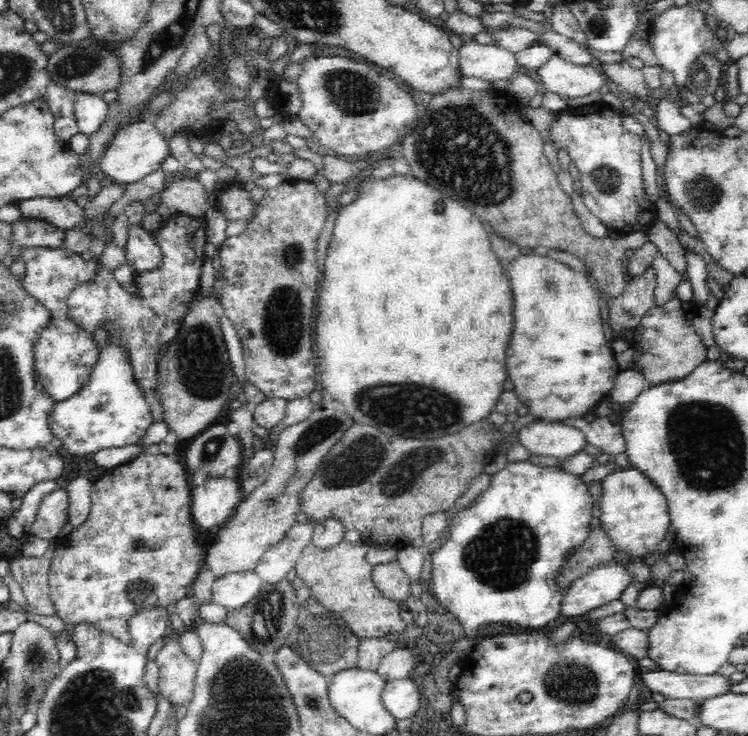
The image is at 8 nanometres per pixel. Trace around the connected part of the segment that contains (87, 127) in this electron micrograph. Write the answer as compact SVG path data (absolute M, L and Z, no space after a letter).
M78 92L75 96L74 114L82 134L94 134L107 117L108 104L99 94Z

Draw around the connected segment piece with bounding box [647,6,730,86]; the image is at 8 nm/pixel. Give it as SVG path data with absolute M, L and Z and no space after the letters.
M672 6L670 10L662 12L653 23L652 32L647 34L649 44L660 61L662 70L672 72L675 76L675 84L678 86L684 85L690 77L690 66L696 62L698 56L712 54L721 66L730 60L729 53L723 47L721 40L706 26L703 11L694 10L690 6L682 6L682 8Z

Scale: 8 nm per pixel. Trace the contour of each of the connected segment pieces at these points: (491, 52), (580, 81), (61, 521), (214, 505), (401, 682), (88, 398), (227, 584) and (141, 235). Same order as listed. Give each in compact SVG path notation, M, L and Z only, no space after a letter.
M473 38L464 39L464 44L458 49L459 52L459 69L462 76L474 76L487 80L489 83L502 80L504 78L512 78L518 70L515 54L506 51L501 45L490 44L481 45L474 41Z
M553 55L544 66L537 69L537 76L547 92L573 99L599 90L608 81L599 66L576 66Z
M66 489L50 491L39 504L36 518L32 521L30 535L50 542L62 532L68 521L68 495Z
M210 480L191 489L193 521L202 532L217 533L242 502L240 485L234 480Z
M404 678L385 684L381 692L384 708L398 720L411 718L420 706L420 679Z
M113 338L107 339L99 352L99 359L91 372L91 379L78 391L75 396L70 396L67 400L57 402L54 406L54 412L50 414L50 426L54 430L54 442L62 444L69 454L84 456L92 452L98 452L103 448L121 448L128 449L132 444L139 444L144 438L146 430L152 424L152 415L145 392L141 391L137 380L133 377L133 368L131 367L127 350L117 344Z
M255 571L230 573L215 579L211 588L214 604L220 604L228 610L236 610L249 605L263 581Z
M128 224L128 239L123 247L126 263L135 271L153 271L162 264L163 254L154 237L140 225Z

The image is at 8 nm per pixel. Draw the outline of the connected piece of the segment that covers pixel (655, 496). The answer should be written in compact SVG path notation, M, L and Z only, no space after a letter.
M621 469L602 480L600 524L610 535L616 552L626 552L630 559L640 560L658 549L671 525L669 505L664 492L638 469Z

